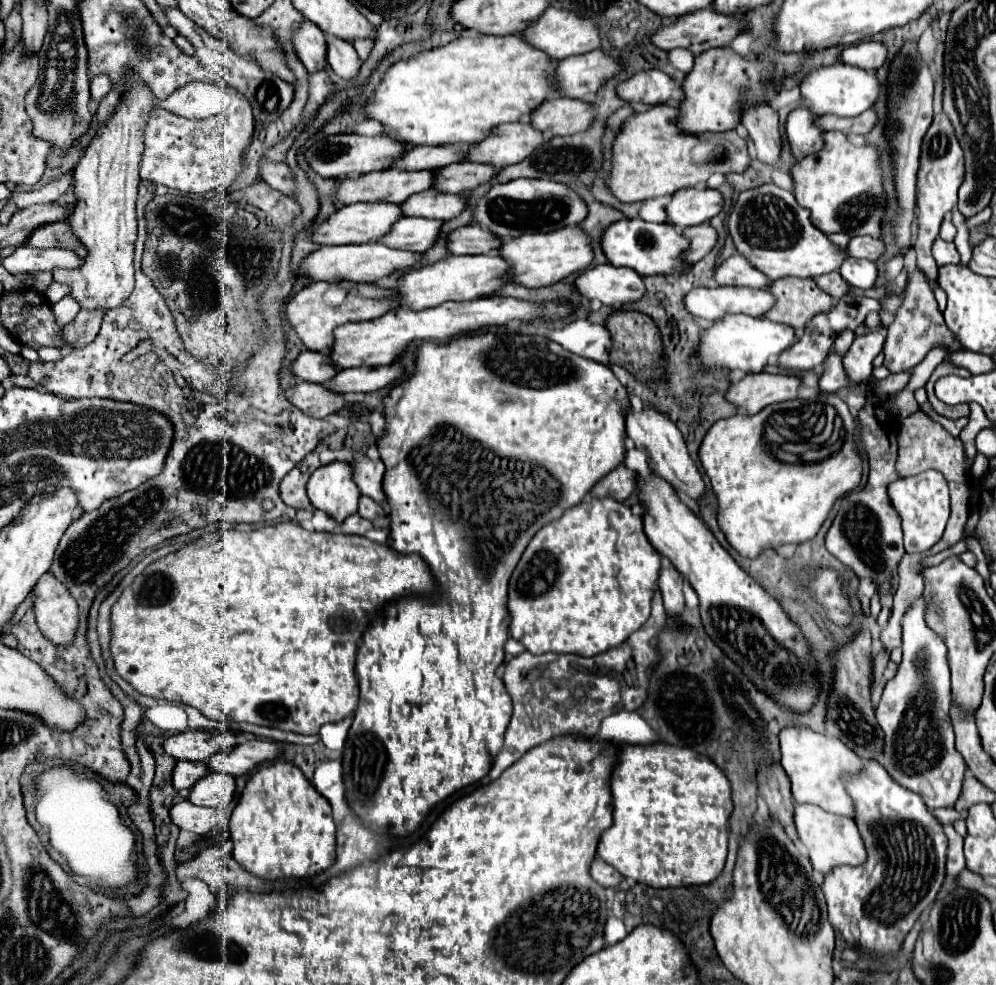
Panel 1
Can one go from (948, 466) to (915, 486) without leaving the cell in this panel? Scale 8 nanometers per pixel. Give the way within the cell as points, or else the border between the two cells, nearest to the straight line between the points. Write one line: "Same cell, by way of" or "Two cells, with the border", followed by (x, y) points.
Two cells, with the border (899, 478), (913, 477), (924, 471), (936, 470), (944, 475), (950, 488), (951, 515), (947, 522), (947, 527), (940, 541), (924, 554)

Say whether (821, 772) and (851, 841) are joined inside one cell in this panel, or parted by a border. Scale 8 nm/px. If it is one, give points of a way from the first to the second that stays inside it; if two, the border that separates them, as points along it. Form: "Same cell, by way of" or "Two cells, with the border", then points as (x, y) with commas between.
Two cells, with the border (796, 804), (812, 804), (813, 806), (820, 807), (820, 809), (823, 809), (828, 813), (833, 813), (834, 815), (841, 815), (847, 818), (854, 818)

